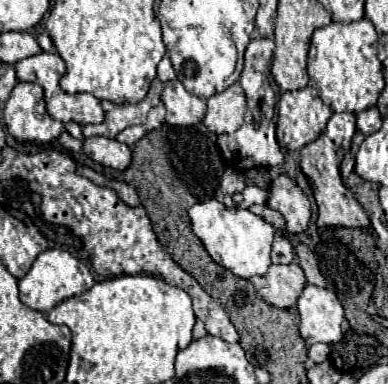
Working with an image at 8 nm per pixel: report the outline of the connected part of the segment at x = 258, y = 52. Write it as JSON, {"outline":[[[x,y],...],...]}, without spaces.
{"outline":[[[252,39],[244,55],[244,71],[238,79],[246,95],[276,95],[268,79],[268,67],[274,53],[272,39]]]}

